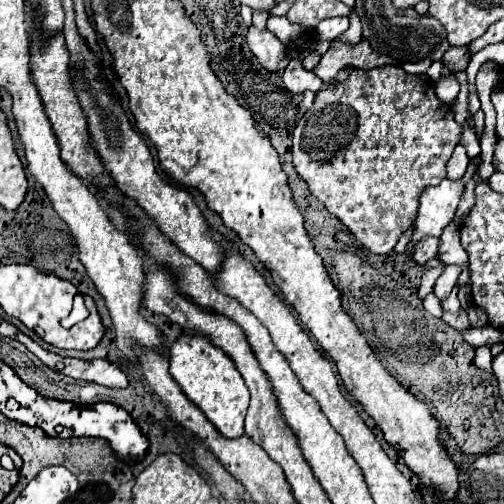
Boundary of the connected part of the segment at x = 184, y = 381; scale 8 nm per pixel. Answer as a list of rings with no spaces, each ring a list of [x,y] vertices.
[[[182,335],[170,345],[170,375],[180,385],[182,393],[206,415],[206,419],[228,439],[236,439],[244,435],[244,417],[250,401],[248,387],[244,379],[220,353],[220,349],[212,349],[206,337],[188,337]]]

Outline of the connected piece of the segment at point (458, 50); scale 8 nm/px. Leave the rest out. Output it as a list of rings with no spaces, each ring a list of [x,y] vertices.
[[[452,47],[452,49],[448,49],[448,53],[440,61],[448,71],[458,73],[458,71],[466,71],[470,57],[472,55],[468,53],[468,47]]]

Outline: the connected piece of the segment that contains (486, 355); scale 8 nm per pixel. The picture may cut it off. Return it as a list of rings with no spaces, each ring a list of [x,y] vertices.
[[[484,345],[484,351],[480,347],[474,349],[474,361],[472,361],[478,369],[492,373],[492,355],[490,355],[490,347]]]

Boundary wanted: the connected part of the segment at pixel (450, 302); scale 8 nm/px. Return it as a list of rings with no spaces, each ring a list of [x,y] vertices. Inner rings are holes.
[[[454,285],[454,289],[450,291],[450,295],[442,301],[442,309],[444,309],[444,311],[454,311],[454,313],[458,313],[458,309],[460,309],[460,301],[458,301],[458,285]]]

